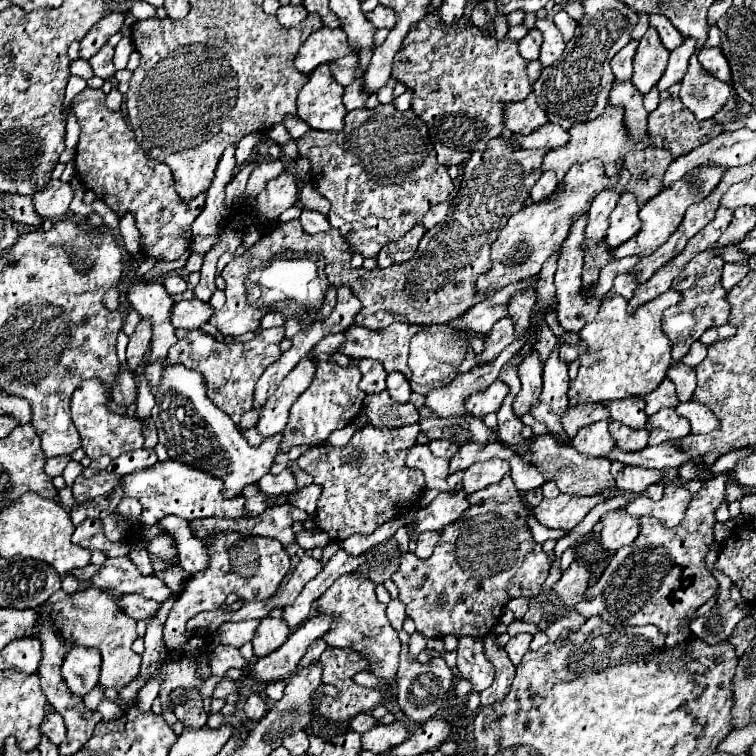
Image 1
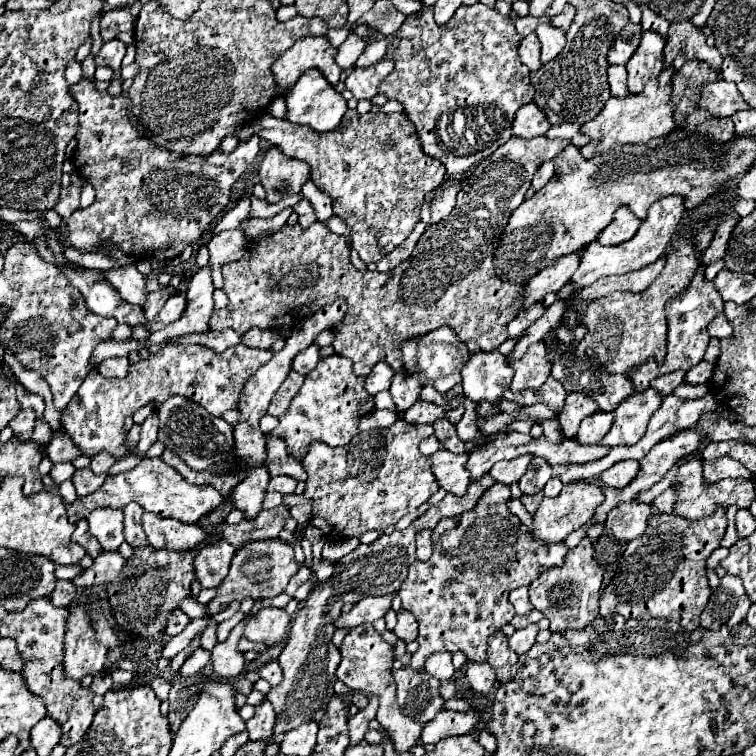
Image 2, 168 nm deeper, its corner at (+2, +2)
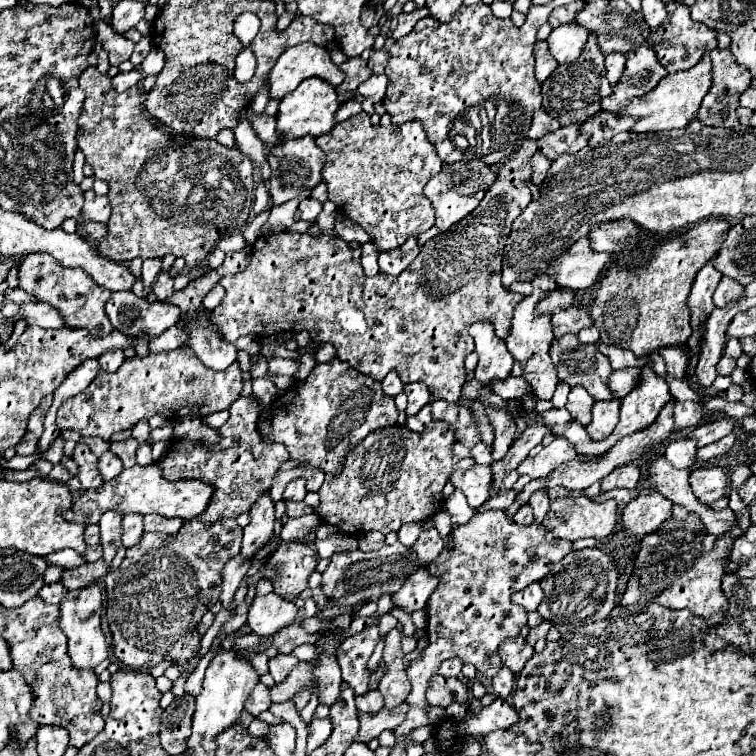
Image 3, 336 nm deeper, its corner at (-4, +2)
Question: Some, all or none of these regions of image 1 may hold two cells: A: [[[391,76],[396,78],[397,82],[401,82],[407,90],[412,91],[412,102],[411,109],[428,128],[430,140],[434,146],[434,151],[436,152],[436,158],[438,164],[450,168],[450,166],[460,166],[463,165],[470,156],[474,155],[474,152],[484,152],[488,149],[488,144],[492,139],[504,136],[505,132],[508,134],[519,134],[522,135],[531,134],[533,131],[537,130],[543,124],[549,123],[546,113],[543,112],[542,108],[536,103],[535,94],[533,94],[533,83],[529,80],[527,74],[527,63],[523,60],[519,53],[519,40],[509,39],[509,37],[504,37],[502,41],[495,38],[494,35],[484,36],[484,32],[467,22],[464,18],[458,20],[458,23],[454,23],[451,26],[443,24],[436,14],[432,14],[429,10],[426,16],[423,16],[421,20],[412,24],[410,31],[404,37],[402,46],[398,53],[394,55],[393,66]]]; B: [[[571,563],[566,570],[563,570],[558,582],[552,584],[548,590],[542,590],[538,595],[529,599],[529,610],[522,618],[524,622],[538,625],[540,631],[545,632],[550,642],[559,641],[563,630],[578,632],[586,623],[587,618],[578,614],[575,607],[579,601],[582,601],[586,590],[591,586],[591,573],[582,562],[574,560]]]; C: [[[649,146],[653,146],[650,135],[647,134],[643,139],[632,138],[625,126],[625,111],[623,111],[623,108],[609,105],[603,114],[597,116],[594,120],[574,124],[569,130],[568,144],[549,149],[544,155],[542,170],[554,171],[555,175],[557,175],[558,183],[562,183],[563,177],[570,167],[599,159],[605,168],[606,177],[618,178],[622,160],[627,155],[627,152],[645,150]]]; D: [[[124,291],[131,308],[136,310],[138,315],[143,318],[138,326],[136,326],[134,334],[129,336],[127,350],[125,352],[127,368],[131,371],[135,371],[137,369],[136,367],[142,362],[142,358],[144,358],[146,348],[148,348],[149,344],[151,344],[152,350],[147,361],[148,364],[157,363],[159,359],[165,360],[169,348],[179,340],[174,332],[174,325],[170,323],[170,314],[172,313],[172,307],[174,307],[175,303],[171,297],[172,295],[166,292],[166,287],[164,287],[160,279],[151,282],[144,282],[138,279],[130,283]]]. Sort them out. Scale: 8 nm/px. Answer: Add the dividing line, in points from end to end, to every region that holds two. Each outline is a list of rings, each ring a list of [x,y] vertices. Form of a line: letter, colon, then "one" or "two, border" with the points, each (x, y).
A: two, border (532, 93), (523, 99), (509, 102), (505, 106), (502, 117), (502, 125), (505, 131)
B: one
C: one
D: two, border (143, 319), (145, 318), (150, 322), (151, 343)

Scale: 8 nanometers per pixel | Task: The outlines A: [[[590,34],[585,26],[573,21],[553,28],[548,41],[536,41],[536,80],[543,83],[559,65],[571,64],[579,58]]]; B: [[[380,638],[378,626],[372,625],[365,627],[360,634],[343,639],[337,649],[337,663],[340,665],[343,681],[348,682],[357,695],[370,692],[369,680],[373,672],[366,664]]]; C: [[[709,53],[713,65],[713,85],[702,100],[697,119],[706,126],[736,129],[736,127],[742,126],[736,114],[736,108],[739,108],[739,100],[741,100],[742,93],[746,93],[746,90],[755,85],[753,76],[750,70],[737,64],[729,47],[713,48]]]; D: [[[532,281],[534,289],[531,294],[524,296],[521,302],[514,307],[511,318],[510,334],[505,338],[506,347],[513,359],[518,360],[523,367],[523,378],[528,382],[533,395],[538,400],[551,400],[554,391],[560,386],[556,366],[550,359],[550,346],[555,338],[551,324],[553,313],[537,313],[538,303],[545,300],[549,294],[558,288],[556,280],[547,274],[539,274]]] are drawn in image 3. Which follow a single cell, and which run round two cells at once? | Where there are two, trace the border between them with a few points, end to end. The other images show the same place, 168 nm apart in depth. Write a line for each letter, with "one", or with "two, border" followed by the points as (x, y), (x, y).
A: two, border (547, 41), (549, 53), (559, 64)
B: one
C: one
D: one

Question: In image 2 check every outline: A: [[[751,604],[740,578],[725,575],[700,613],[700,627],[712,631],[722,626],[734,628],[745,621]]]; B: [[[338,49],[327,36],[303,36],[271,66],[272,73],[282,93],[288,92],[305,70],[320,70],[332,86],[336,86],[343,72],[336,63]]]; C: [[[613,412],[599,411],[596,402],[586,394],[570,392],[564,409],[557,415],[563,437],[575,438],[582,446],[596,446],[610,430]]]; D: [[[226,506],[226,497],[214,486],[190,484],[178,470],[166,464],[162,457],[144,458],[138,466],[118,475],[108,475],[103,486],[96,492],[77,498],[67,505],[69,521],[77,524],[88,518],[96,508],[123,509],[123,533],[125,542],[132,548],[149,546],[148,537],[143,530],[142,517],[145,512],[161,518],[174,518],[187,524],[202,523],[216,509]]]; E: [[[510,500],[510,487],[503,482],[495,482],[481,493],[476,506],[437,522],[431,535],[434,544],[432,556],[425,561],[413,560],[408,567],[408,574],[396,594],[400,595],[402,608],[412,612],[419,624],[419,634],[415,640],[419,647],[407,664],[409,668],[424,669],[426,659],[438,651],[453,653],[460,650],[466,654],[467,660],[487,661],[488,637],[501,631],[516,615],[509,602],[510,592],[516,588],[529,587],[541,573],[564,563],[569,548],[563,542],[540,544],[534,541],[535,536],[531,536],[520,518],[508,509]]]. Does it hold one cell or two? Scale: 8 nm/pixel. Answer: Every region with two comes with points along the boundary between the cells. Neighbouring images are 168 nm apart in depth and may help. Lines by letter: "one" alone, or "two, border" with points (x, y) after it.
A: one
B: one
C: two, border (598, 411), (587, 415), (581, 421), (575, 437)
D: two, border (123, 509), (130, 501), (135, 501), (145, 511)
E: one

